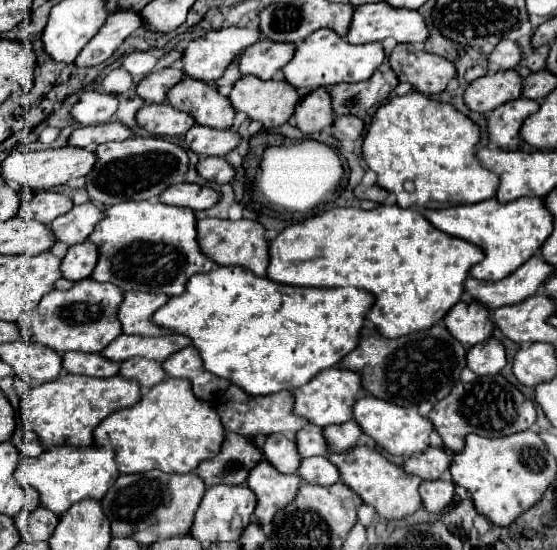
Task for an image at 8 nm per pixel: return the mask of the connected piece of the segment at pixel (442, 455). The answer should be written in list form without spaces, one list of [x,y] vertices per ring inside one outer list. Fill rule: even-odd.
[[[429,446],[419,456],[411,456],[403,462],[405,472],[415,474],[423,480],[437,480],[443,478],[451,466],[453,454],[443,446]]]

